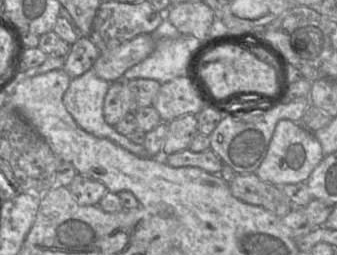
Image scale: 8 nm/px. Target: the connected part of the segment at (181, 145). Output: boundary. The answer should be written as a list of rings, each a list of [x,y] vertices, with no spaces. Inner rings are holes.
[[[184,115],[168,123],[168,132],[162,147],[163,155],[189,149],[198,134],[196,115]]]

